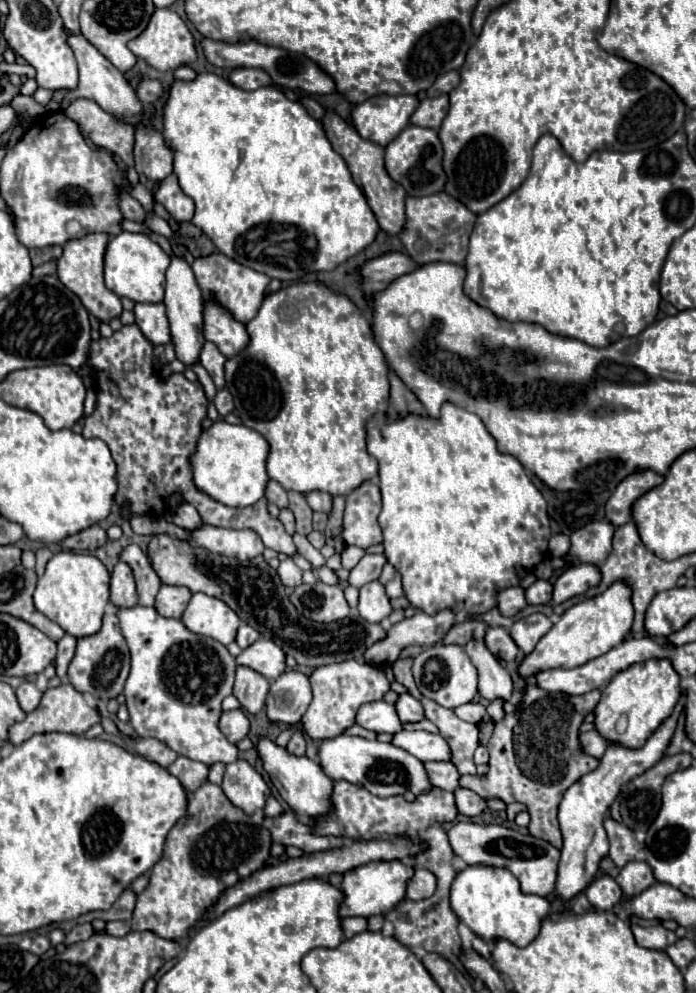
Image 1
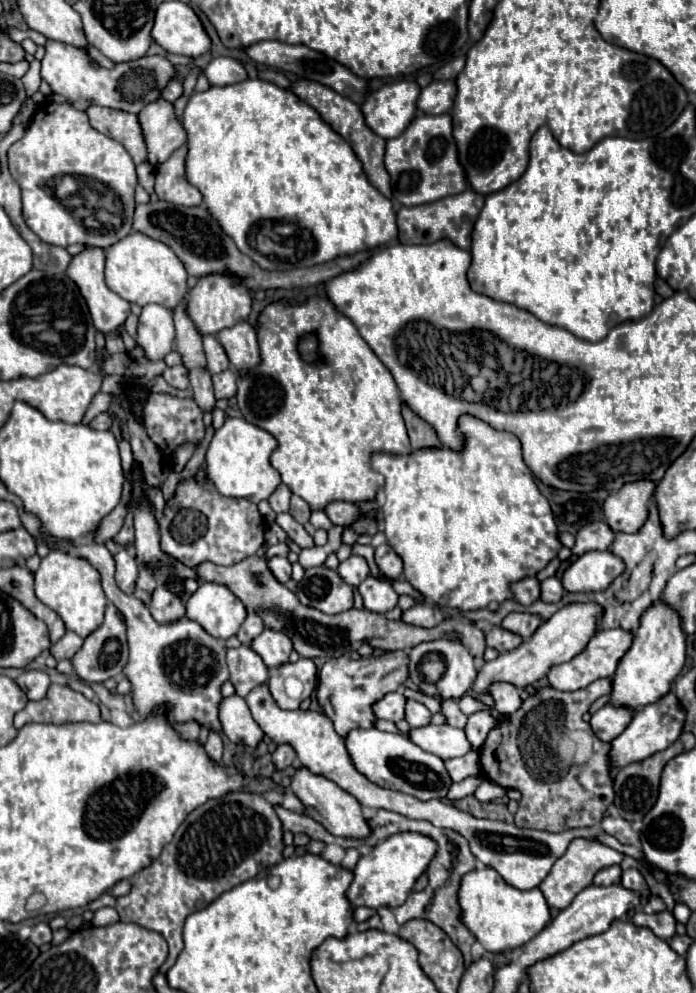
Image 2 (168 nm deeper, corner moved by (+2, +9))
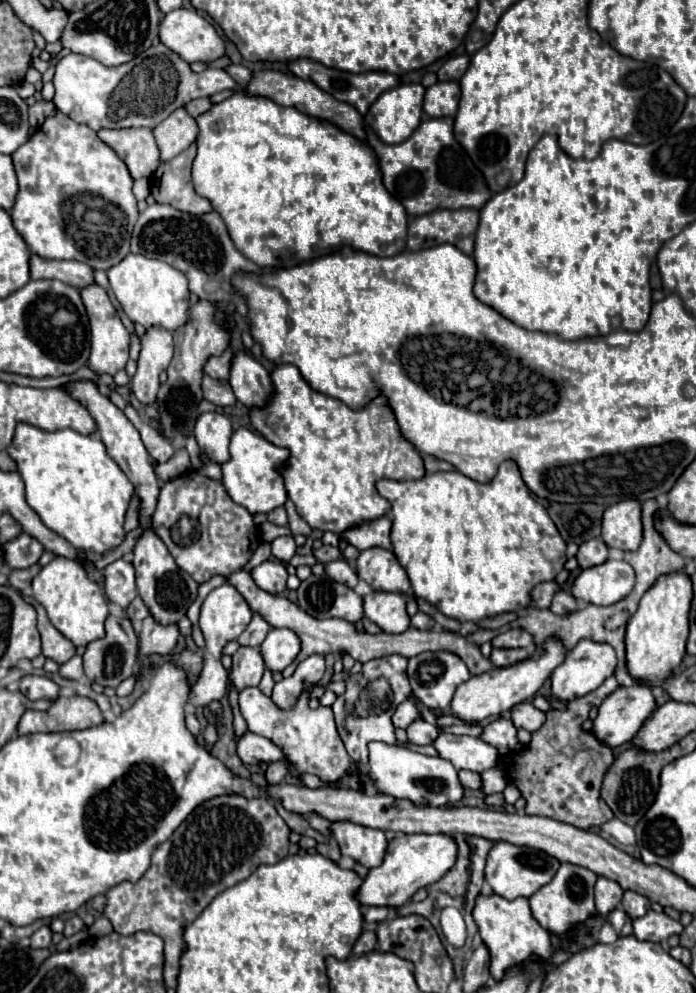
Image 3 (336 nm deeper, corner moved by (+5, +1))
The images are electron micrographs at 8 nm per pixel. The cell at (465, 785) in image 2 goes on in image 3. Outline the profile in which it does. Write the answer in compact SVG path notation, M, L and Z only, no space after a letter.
M490 768L482 774L482 792L486 794L494 794L494 792L502 792L506 788L508 780L506 780L506 774L496 770L496 768Z

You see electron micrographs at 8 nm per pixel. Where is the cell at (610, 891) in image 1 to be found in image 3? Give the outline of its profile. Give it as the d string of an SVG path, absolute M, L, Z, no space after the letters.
M604 876L598 878L596 882L596 908L602 916L606 916L608 912L620 908L622 902L622 888L620 884L614 884L614 880L606 880Z

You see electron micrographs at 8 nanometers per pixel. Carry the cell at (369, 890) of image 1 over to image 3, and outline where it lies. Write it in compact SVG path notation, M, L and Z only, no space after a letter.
M400 834L390 840L384 862L368 872L368 878L358 890L358 900L366 906L398 908L420 888L438 882L456 864L456 858L458 846L448 834Z

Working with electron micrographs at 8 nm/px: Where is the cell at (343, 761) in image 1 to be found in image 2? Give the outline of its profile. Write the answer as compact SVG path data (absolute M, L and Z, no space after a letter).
M355 728L345 736L345 748L357 772L381 788L405 792L419 800L441 800L451 786L451 778L443 766L443 760L435 754L423 752L403 734L381 732L377 728Z

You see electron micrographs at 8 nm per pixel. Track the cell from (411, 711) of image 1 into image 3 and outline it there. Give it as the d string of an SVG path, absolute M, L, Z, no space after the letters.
M424 720L412 722L412 724L406 728L406 732L408 732L410 744L416 744L416 746L428 746L428 744L434 744L434 740L436 740L438 734L440 734L436 726L432 726L432 724L424 722Z

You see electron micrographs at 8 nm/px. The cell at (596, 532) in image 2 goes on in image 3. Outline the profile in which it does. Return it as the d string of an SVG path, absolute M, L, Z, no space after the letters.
M592 538L580 546L576 558L580 568L592 568L604 564L608 560L608 546L602 542L602 538Z

